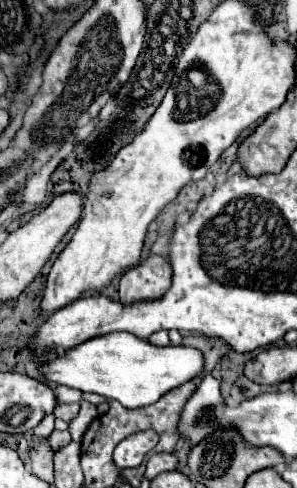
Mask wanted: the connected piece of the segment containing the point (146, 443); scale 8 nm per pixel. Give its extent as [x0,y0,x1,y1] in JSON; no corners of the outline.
[115,429,159,469]

